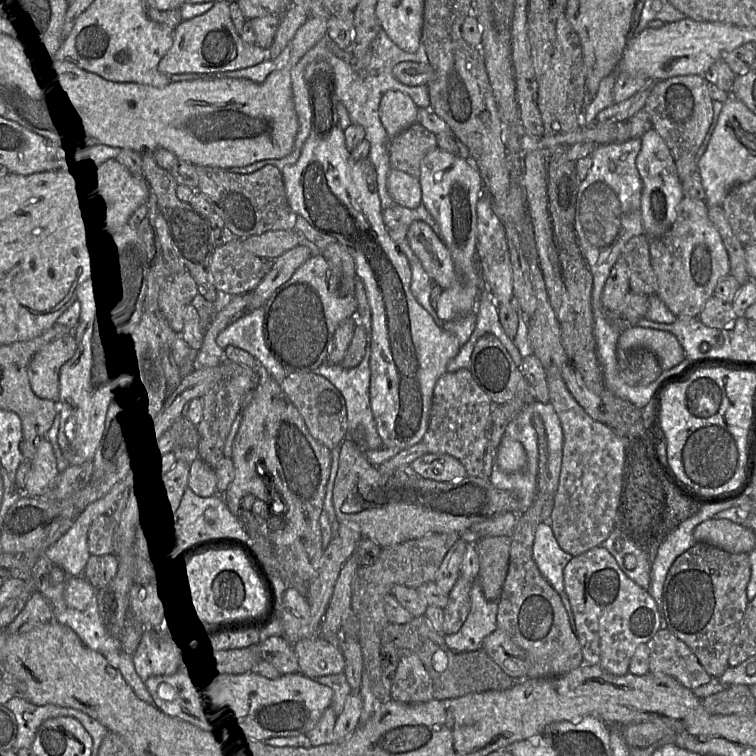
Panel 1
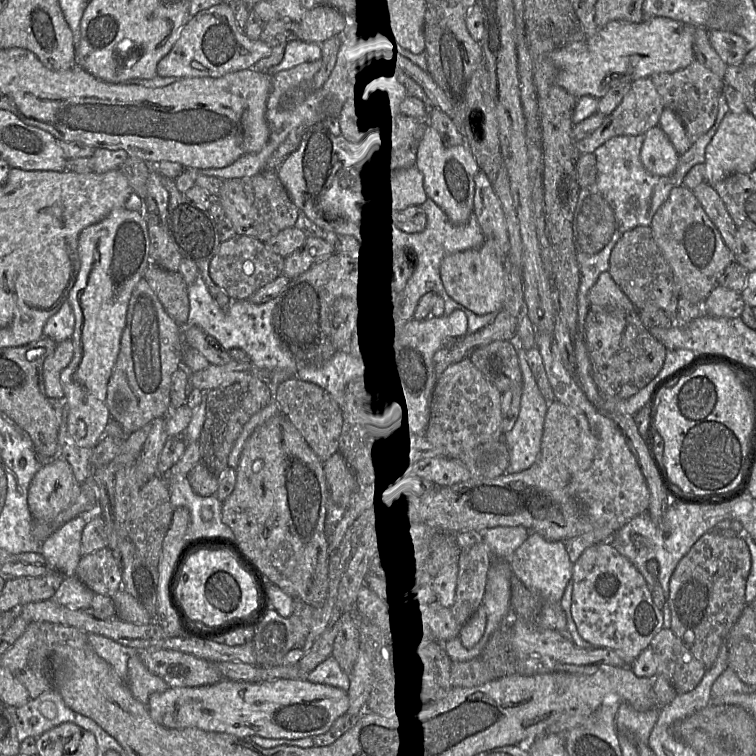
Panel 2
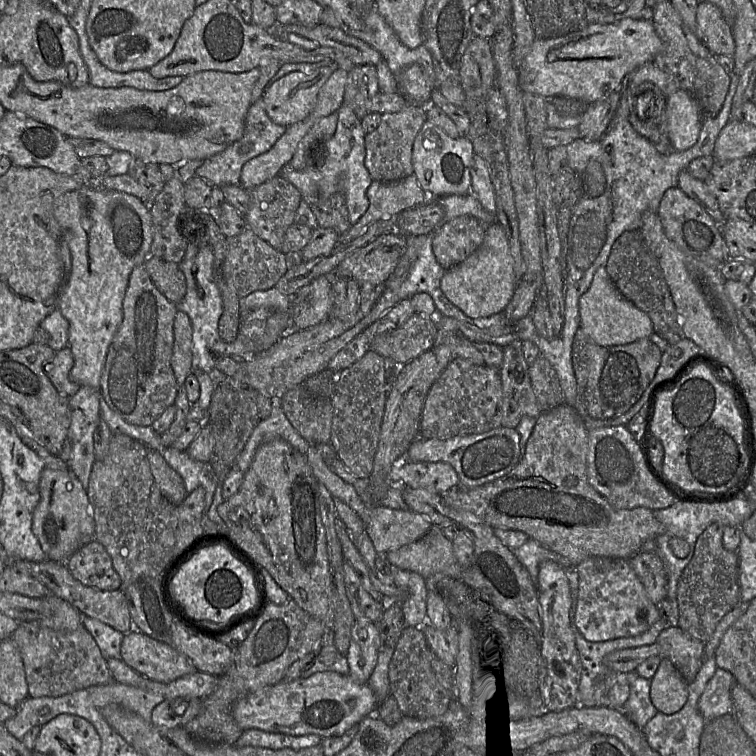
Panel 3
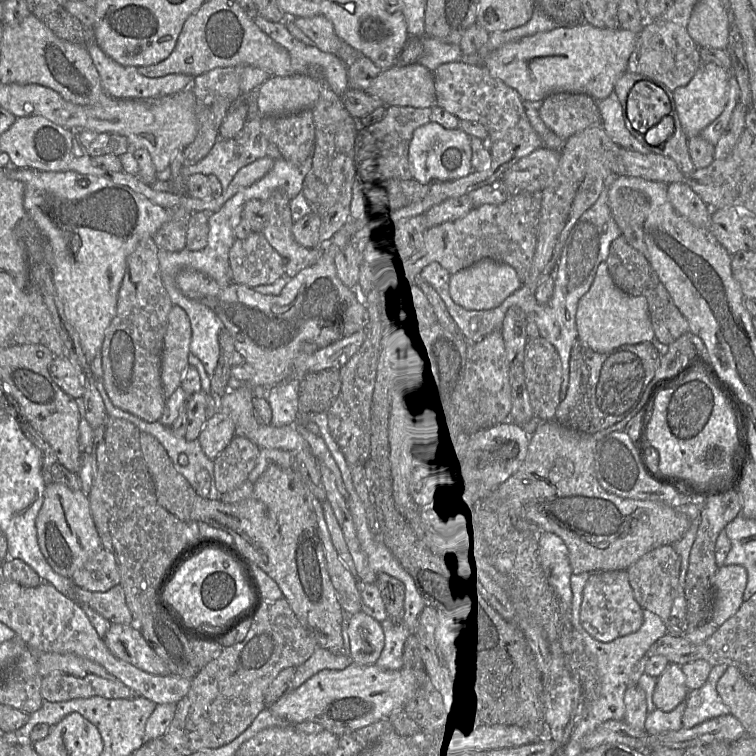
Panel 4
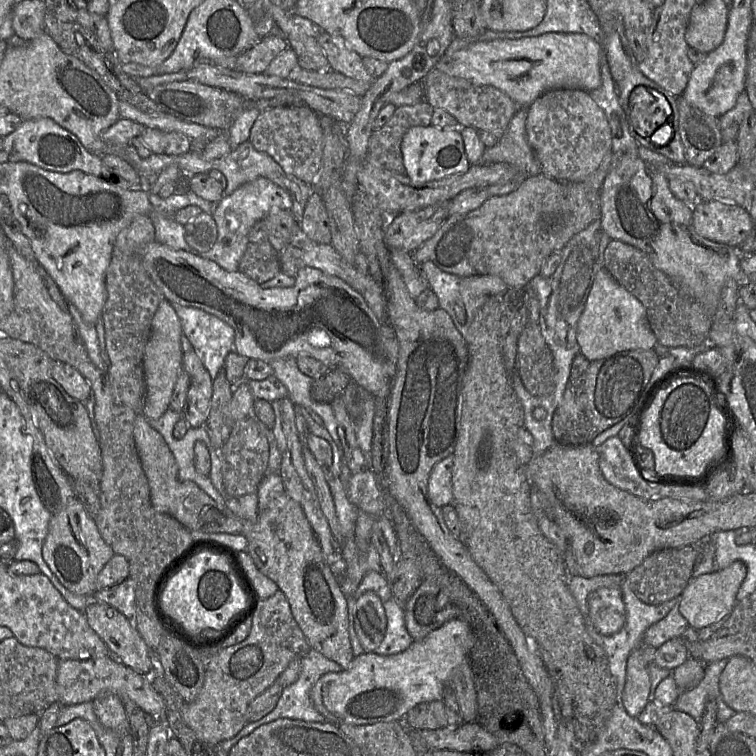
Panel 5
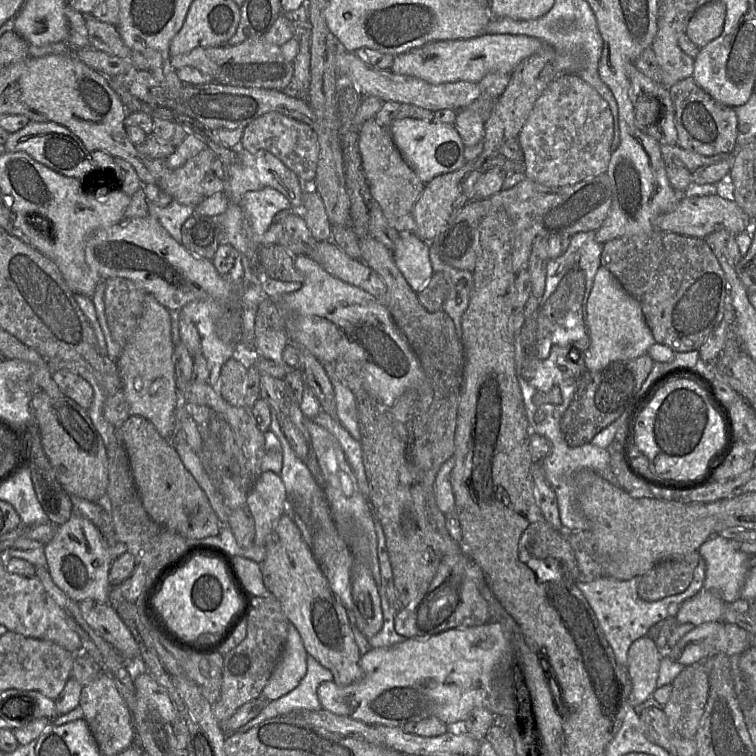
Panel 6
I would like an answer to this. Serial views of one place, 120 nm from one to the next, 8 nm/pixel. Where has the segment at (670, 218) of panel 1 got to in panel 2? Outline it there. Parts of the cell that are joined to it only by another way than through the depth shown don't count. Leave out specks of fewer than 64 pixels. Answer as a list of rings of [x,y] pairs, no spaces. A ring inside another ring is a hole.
[[[659,126],[649,129],[644,134],[640,160],[651,174],[656,176],[671,174],[678,164],[679,156]]]

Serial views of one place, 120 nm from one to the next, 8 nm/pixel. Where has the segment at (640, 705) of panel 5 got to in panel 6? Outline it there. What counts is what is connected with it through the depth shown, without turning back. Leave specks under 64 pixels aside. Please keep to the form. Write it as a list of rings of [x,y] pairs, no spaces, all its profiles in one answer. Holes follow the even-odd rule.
[[[647,636],[634,641],[628,650],[627,669],[632,681],[630,706],[635,707],[656,690],[661,655],[656,643]]]

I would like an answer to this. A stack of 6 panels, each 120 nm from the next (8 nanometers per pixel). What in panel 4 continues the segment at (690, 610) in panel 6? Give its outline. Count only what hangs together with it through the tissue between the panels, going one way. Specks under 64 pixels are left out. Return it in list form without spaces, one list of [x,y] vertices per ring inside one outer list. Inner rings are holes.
[[[729,565],[718,568],[713,578],[714,600],[708,622],[715,624],[717,629],[731,618],[741,607],[743,594],[747,584],[747,571],[740,565]]]

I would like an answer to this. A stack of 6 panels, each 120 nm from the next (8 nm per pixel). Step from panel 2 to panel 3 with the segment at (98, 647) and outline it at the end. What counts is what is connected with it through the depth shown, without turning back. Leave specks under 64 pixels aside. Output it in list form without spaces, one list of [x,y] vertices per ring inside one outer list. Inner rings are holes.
[[[83,615],[83,626],[93,636],[105,659],[115,658],[122,660],[121,644],[125,633],[87,615]]]

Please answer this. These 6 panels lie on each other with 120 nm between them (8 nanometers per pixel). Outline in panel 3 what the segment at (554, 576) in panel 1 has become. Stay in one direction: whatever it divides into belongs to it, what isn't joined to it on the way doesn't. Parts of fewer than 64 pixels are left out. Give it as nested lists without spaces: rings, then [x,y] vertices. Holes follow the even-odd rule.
[[[532,538],[527,540],[522,546],[515,549],[513,552],[519,562],[526,568],[536,585],[539,566],[544,561],[553,561],[559,563],[565,568],[573,568],[560,555],[541,545]]]

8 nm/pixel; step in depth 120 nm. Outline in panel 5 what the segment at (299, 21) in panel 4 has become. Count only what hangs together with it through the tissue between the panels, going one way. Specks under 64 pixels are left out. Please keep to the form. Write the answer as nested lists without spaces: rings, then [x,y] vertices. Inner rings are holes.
[[[321,30],[316,39],[326,56],[329,69],[369,85],[375,81],[366,70],[363,58],[341,36]]]

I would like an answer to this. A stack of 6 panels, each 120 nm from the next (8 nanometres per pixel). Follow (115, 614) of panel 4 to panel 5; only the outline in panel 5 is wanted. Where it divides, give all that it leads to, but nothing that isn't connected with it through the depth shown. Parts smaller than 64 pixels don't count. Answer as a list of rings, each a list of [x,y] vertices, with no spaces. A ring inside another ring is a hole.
[[[129,577],[117,585],[96,591],[89,599],[109,604],[127,619],[132,621],[134,619],[135,588],[134,581]]]

